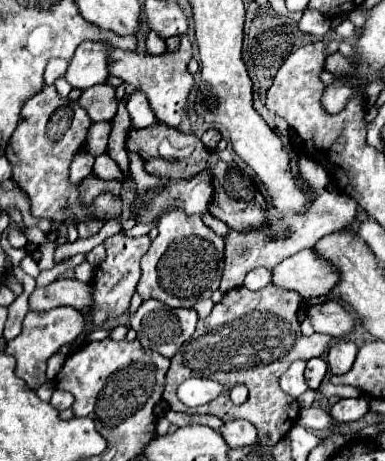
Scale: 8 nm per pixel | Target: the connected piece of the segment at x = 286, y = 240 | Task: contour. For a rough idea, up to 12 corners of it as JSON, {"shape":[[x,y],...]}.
{"shape":[[321,190],[309,212],[229,230],[219,284],[313,248],[349,228],[357,202]]}

